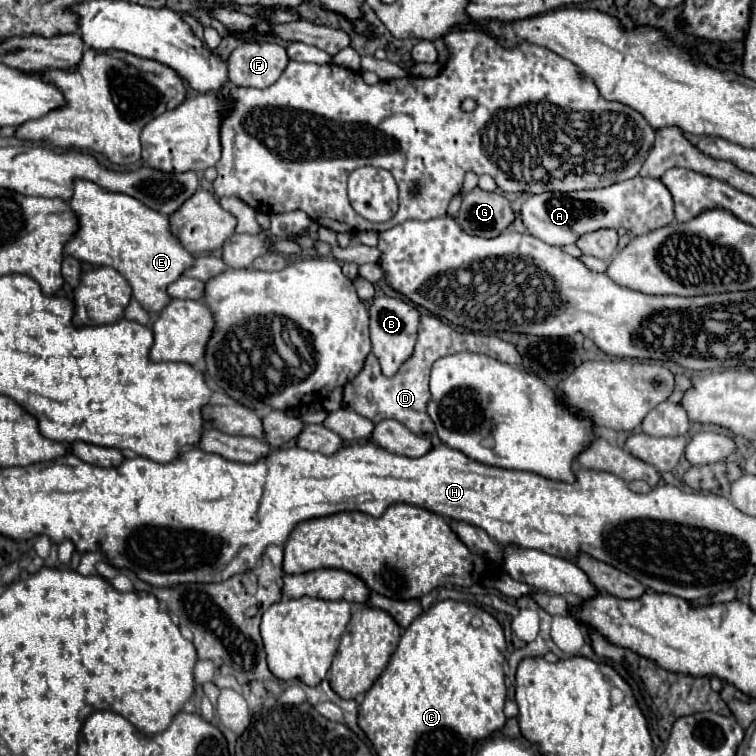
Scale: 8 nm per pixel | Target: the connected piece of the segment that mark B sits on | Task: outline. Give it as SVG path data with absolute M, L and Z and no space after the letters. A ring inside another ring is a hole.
M378 296L370 304L370 342L372 342L372 352L380 362L382 374L384 376L394 376L406 356L414 352L414 340L416 340L416 330L418 330L418 320L420 314L416 312L414 304L404 302L400 298L388 298L388 296Z

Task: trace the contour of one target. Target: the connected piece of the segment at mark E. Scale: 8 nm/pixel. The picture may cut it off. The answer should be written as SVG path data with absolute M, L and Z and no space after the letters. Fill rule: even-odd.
M82 178L74 180L74 194L68 206L78 218L78 230L66 242L64 252L80 262L118 270L128 280L132 296L140 306L148 312L160 312L170 302L166 284L178 280L182 268L190 268L190 260L194 260L194 256L166 232L166 216L128 194L108 192Z

